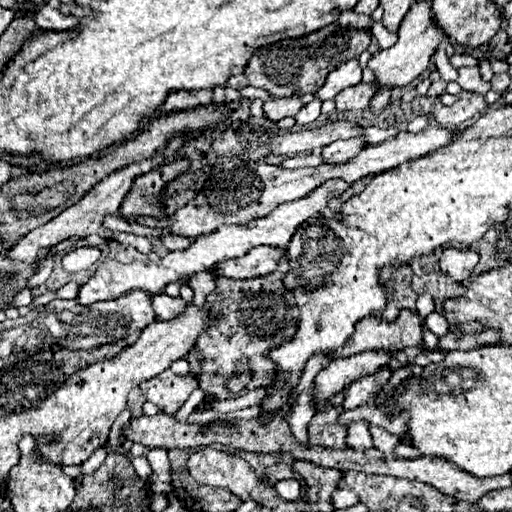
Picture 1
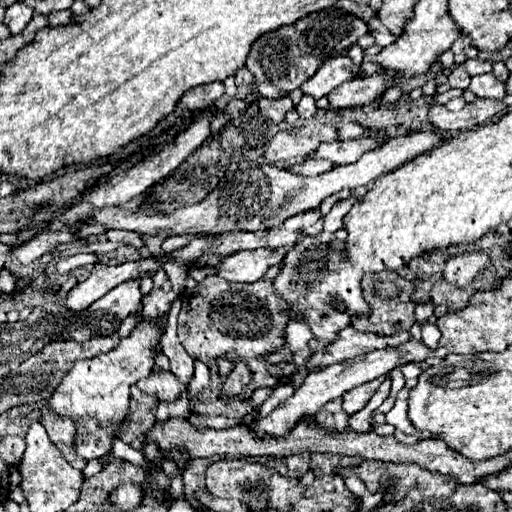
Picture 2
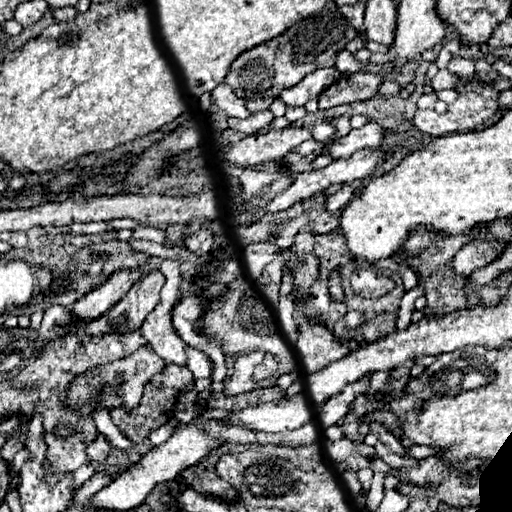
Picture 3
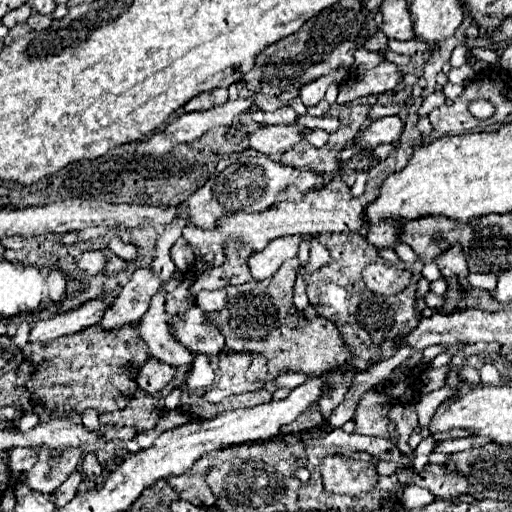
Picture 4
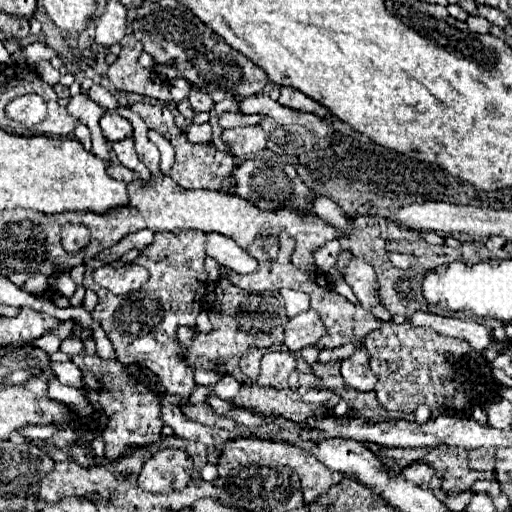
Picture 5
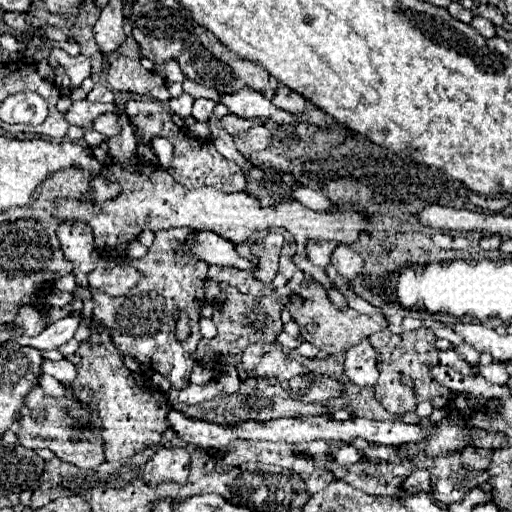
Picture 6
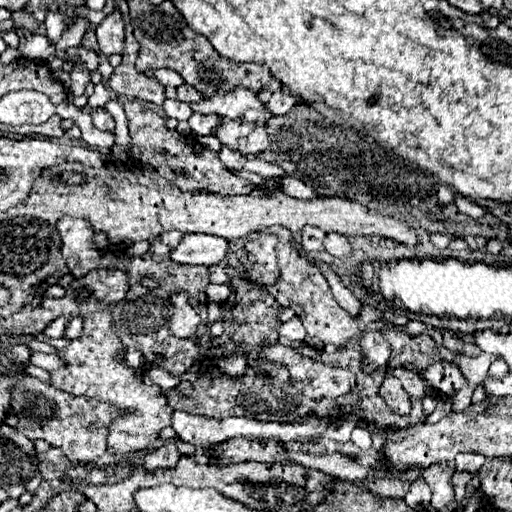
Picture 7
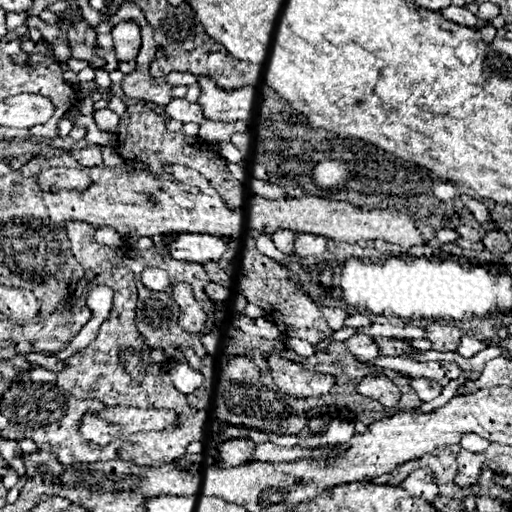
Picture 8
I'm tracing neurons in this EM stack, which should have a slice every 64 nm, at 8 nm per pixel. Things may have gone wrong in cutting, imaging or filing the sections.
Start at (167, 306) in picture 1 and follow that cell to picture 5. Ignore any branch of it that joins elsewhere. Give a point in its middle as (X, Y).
(304, 330)

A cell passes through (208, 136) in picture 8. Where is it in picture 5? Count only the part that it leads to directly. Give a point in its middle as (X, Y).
(202, 103)

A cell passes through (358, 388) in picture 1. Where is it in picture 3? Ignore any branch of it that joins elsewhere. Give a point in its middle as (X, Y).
(331, 414)

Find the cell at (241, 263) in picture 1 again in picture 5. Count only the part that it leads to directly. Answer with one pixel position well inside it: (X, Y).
(227, 253)

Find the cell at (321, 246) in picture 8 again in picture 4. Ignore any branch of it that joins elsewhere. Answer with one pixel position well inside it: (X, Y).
(134, 300)

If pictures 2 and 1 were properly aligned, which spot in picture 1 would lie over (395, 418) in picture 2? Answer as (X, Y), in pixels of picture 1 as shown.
(400, 427)

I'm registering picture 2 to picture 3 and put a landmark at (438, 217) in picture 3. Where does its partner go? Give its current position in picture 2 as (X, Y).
(444, 219)

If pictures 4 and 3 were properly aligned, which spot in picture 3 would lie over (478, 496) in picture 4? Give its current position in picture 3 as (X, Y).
(457, 504)

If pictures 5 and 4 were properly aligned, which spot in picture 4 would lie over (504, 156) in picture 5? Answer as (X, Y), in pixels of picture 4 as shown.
(7, 156)

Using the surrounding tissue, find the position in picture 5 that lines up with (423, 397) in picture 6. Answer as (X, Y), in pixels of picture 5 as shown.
(423, 397)

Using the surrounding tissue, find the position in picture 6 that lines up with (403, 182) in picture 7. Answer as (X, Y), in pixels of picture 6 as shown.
(413, 185)

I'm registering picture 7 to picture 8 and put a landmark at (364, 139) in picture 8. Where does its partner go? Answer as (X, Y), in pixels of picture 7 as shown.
(375, 139)

